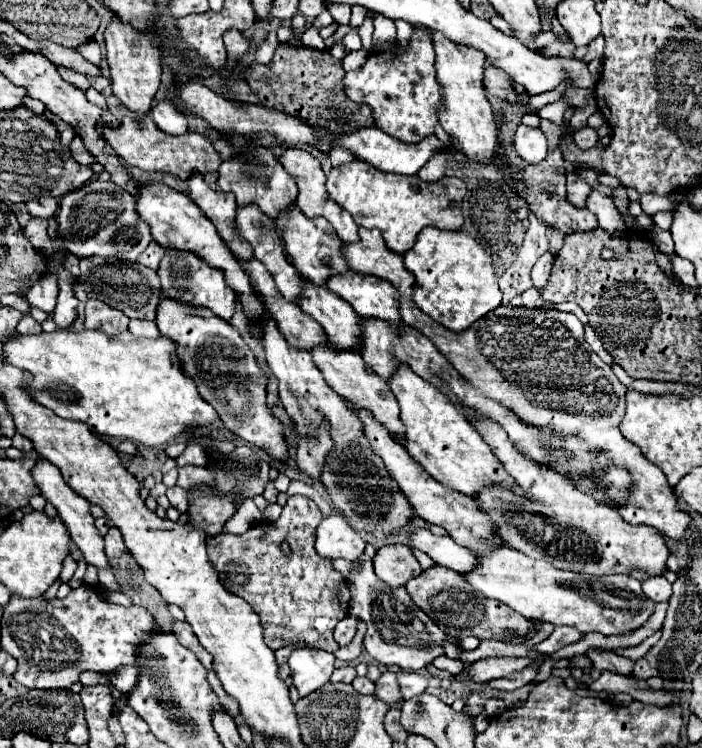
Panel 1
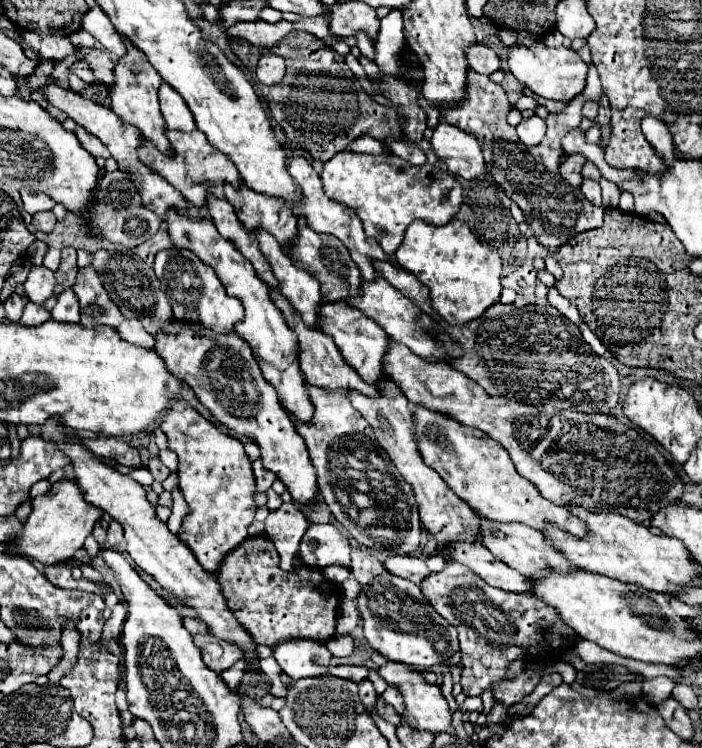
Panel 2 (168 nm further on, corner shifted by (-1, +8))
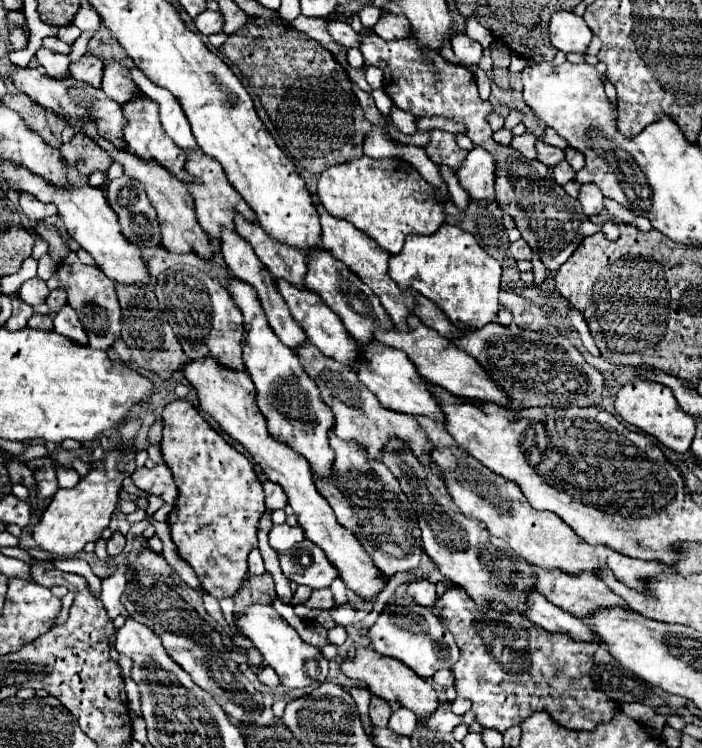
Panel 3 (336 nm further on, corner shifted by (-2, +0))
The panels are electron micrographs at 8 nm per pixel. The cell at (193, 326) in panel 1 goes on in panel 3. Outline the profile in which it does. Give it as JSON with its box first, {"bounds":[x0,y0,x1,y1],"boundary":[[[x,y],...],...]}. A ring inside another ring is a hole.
{"bounds":[184,360,388,602],"boundary":[[[216,360],[188,362],[184,366],[184,376],[198,390],[202,412],[210,414],[226,434],[230,434],[250,452],[252,460],[268,474],[268,478],[284,488],[288,502],[294,508],[294,514],[298,518],[298,524],[304,530],[304,536],[312,540],[318,548],[322,548],[328,560],[336,566],[338,576],[344,580],[344,584],[350,590],[354,590],[354,594],[360,596],[364,602],[374,600],[384,590],[388,576],[384,576],[376,568],[372,556],[364,552],[362,544],[356,540],[352,530],[336,522],[336,516],[330,504],[316,490],[314,474],[312,474],[312,468],[308,468],[308,462],[300,454],[292,452],[292,448],[286,448],[284,444],[268,436],[266,420],[262,412],[256,408],[256,390],[250,376],[246,372],[224,372],[220,370],[220,364],[216,364]]]}

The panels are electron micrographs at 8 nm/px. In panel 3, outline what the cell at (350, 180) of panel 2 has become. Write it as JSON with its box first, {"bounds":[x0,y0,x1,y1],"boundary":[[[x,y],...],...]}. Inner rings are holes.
{"bounds":[318,156,444,254],"boundary":[[[368,156],[356,158],[352,162],[336,164],[320,174],[318,178],[318,200],[326,208],[328,214],[334,218],[348,220],[354,224],[360,232],[370,236],[378,242],[380,248],[384,248],[388,254],[396,254],[402,250],[404,238],[408,234],[434,234],[440,224],[444,222],[444,206],[436,200],[434,188],[406,162],[388,158],[388,160],[372,160]]]}

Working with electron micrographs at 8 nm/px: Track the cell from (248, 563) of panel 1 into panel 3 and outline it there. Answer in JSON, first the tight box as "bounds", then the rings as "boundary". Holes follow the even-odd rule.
{"bounds":[234,572,274,612],"boundary":[[[268,572],[262,576],[250,576],[250,582],[244,584],[234,596],[234,612],[242,612],[242,608],[248,608],[252,604],[270,606],[274,598],[274,580]]]}

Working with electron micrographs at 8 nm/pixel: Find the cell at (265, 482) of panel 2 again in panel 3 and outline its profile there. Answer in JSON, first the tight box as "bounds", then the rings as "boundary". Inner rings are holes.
{"bounds":[264,482,288,510],"boundary":[[[264,482],[264,492],[266,492],[266,508],[268,510],[278,510],[278,508],[286,508],[286,504],[288,504],[288,498],[286,498],[286,494],[284,494],[284,490],[278,486],[278,484],[274,484],[274,482]]]}

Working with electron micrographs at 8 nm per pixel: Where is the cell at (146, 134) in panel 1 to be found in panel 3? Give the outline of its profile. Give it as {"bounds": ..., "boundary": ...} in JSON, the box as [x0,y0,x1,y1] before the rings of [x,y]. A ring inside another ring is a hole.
{"bounds":[186,152,256,240],"boundary":[[[192,152],[188,162],[186,162],[188,172],[200,180],[200,184],[188,184],[194,200],[196,200],[196,216],[198,216],[198,224],[206,230],[208,236],[218,238],[220,240],[220,228],[228,228],[234,230],[234,214],[242,214],[248,222],[256,222],[256,214],[254,210],[244,202],[244,198],[232,188],[232,184],[228,184],[228,178],[222,174],[222,168],[218,166],[218,162],[210,156],[204,156],[202,152]]]}

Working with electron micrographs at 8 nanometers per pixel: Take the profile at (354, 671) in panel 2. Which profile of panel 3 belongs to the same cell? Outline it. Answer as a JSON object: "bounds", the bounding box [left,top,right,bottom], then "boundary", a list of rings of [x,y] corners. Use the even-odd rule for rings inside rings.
{"bounds":[348,688,372,718],"boundary":[[[350,688],[348,692],[352,694],[352,698],[354,698],[356,706],[358,706],[360,718],[368,716],[368,700],[370,700],[370,696],[372,696],[372,694],[368,692],[368,688]]]}

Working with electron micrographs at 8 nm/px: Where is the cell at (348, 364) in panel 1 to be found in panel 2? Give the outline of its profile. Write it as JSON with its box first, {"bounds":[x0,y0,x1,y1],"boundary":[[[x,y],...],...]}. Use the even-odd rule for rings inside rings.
{"bounds":[347,378,479,546],"boundary":[[[383,378],[383,380],[379,380],[377,396],[371,398],[357,390],[347,392],[347,396],[349,396],[349,402],[361,412],[361,416],[371,424],[381,448],[391,456],[391,460],[397,466],[397,470],[401,472],[401,476],[413,486],[413,492],[415,492],[417,504],[419,504],[421,522],[437,538],[437,544],[443,546],[445,542],[453,542],[453,540],[475,542],[475,536],[479,534],[479,520],[477,520],[475,512],[471,512],[471,508],[445,484],[445,480],[423,462],[423,458],[417,450],[415,438],[413,438],[413,426],[411,426],[411,412],[413,412],[411,408],[413,406],[403,396],[399,386],[395,382]]]}

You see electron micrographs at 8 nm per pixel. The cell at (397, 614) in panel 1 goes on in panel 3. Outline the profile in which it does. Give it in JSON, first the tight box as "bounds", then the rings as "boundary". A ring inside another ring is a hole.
{"bounds":[368,612,460,678],"boundary":[[[382,612],[368,634],[372,640],[372,648],[376,648],[376,652],[404,662],[420,678],[432,678],[436,670],[452,668],[452,664],[460,656],[460,650],[456,648],[452,634],[432,614],[430,616],[400,616],[400,614]]]}

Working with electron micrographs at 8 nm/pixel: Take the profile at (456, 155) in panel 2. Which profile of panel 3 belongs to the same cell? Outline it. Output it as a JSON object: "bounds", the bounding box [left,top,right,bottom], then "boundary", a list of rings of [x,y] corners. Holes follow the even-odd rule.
{"bounds":[458,146,496,198],"boundary":[[[476,146],[468,152],[468,160],[464,162],[464,168],[458,172],[458,180],[462,188],[478,198],[494,198],[494,180],[496,180],[496,162],[490,152]]]}

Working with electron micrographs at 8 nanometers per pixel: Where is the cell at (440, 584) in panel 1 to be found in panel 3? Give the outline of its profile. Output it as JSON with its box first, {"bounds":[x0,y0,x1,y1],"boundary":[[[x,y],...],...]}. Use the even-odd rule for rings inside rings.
{"bounds":[434,588,620,732],"boundary":[[[462,588],[444,592],[444,596],[436,600],[434,610],[440,614],[440,622],[454,634],[454,640],[460,648],[460,660],[452,666],[456,676],[456,692],[460,698],[472,702],[472,714],[482,728],[504,732],[510,726],[520,726],[534,712],[548,712],[554,722],[568,730],[592,732],[598,724],[610,722],[616,712],[620,712],[620,706],[600,692],[590,680],[592,656],[598,644],[584,644],[580,640],[572,640],[566,634],[544,632],[544,628],[520,614],[502,616],[488,608],[476,608],[476,604],[464,596]]]}

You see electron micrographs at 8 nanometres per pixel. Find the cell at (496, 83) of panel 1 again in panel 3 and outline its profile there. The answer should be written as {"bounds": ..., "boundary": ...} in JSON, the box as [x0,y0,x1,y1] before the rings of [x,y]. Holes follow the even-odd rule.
{"bounds":[450,34,482,64],"boundary":[[[454,34],[450,38],[450,46],[452,46],[452,52],[460,58],[460,62],[476,64],[482,58],[482,46],[476,40],[468,38],[466,34]]]}

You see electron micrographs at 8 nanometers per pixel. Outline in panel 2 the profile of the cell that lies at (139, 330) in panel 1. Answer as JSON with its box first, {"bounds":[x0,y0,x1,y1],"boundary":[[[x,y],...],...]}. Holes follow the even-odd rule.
{"bounds":[117,318,153,348],"boundary":[[[129,318],[129,320],[123,320],[123,324],[119,324],[117,332],[123,336],[123,340],[129,340],[131,344],[141,344],[145,348],[151,348],[151,340],[153,336],[141,326],[141,320],[135,320],[135,318]]]}

